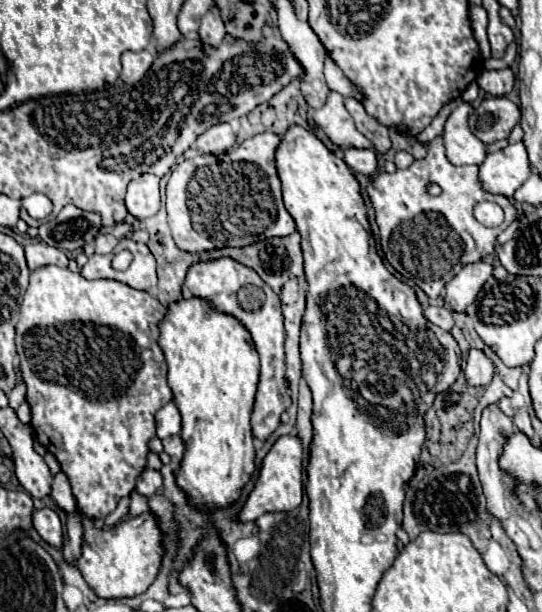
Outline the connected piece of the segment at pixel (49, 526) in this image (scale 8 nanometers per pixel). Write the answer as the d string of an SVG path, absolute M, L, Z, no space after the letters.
M39 509L33 513L33 527L41 535L43 541L47 541L53 547L63 545L63 527L61 519L53 509Z

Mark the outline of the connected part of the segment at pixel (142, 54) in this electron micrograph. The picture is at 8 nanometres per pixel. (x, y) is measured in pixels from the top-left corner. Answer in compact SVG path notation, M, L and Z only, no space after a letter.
M125 51L121 55L121 65L123 65L123 71L121 71L121 79L125 83L137 83L143 79L143 75L149 71L153 63L153 55L149 51Z

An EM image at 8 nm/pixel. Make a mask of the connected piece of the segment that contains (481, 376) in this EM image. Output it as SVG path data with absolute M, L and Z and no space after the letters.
M471 349L465 363L465 379L469 385L489 385L495 375L495 363L481 349Z

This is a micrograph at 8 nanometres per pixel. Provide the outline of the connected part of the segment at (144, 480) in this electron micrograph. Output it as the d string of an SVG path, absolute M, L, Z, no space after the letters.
M145 469L139 483L137 483L137 493L145 495L145 497L151 497L155 495L159 489L163 487L163 477L159 471L155 469Z

